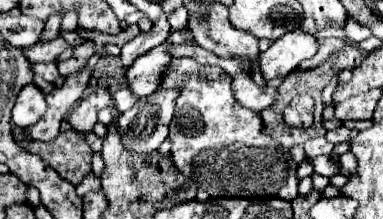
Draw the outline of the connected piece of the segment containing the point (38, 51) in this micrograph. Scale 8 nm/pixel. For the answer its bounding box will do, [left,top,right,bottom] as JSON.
[24,38,68,64]

